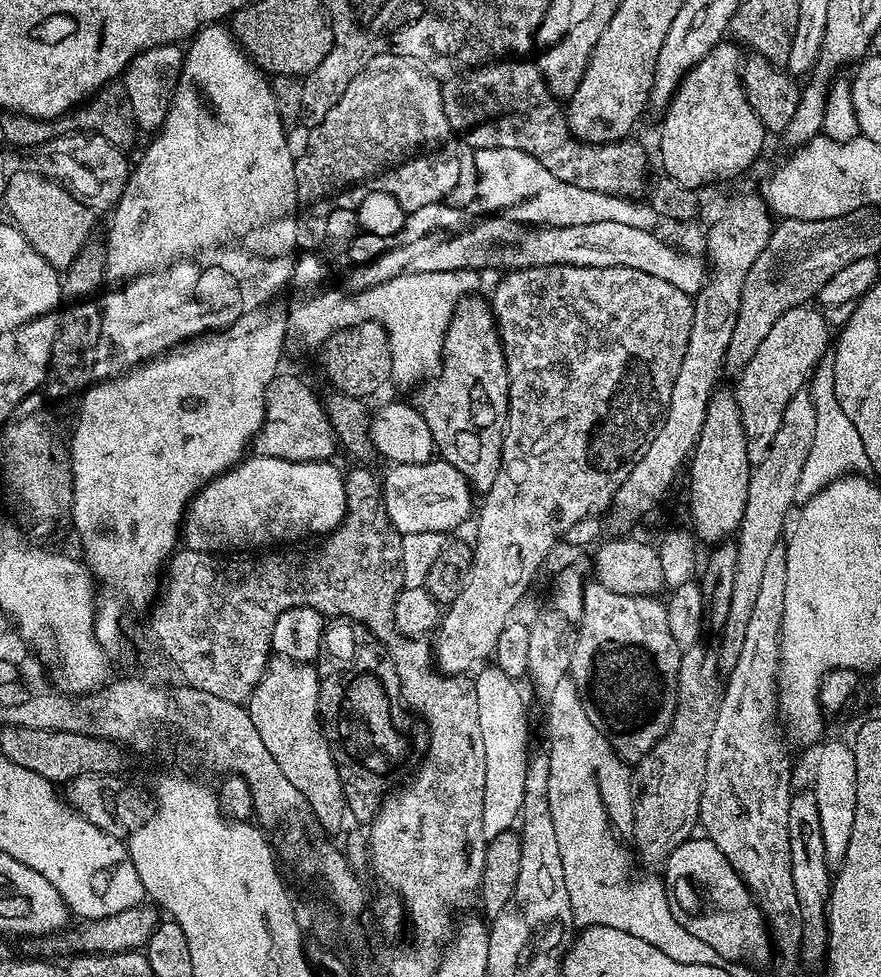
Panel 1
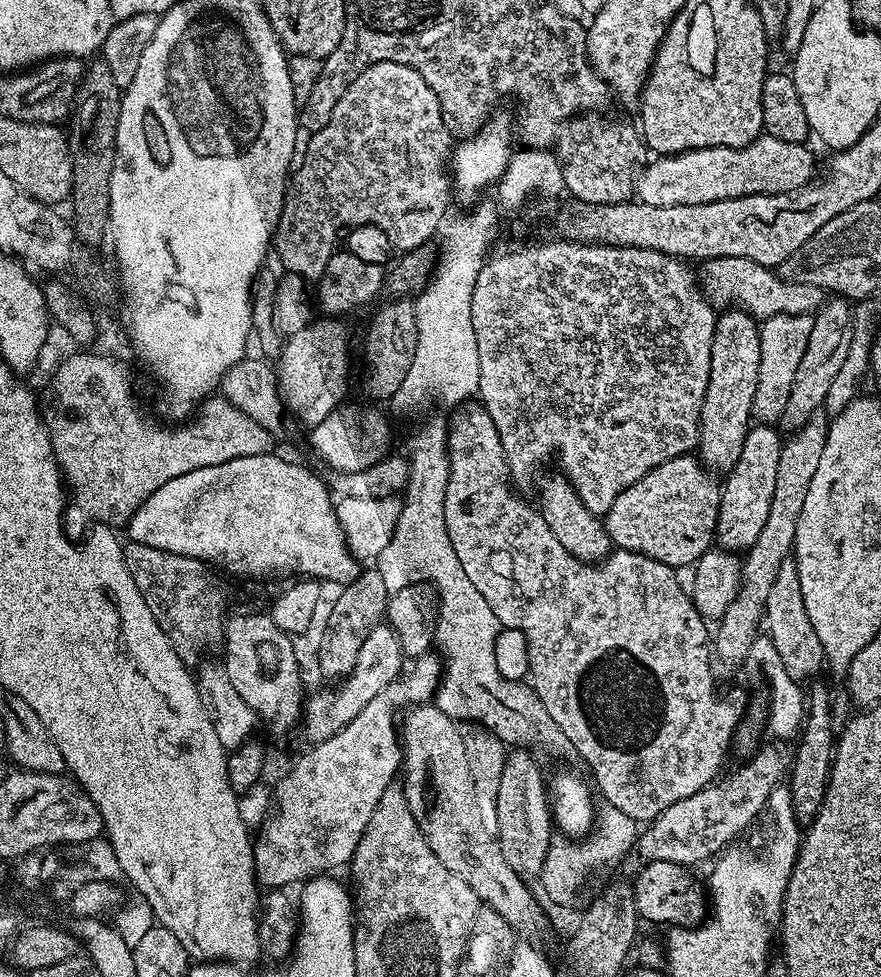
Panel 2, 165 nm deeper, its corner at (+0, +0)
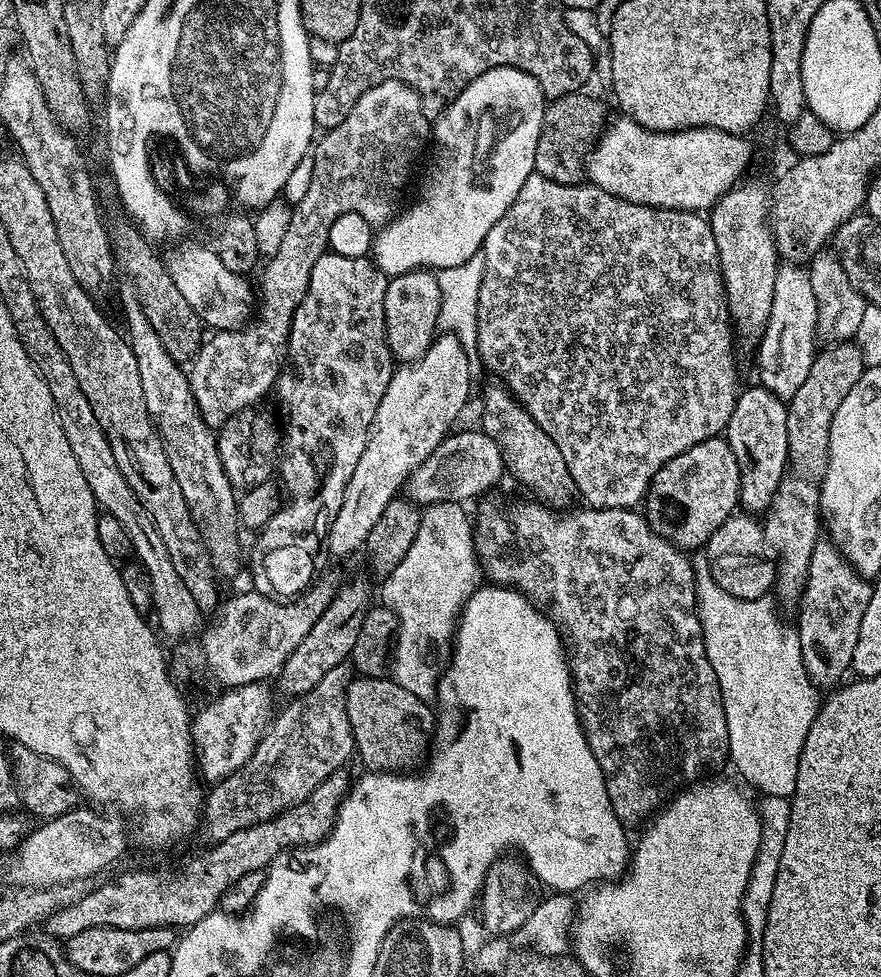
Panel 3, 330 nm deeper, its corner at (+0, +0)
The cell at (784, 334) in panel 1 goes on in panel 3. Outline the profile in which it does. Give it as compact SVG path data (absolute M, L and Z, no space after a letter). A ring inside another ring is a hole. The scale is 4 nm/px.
M781 263L774 278L774 306L770 306L770 322L758 341L760 353L756 356L756 364L760 367L759 383L780 400L787 402L794 394L798 394L802 382L806 382L806 377L810 374L810 366L814 366L814 358L818 351L817 322L818 302L814 298L814 286L811 285L807 271L799 264Z

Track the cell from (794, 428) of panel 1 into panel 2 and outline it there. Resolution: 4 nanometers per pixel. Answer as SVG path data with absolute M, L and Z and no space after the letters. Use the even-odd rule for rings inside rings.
M828 298L812 316L810 342L806 342L802 362L798 362L798 371L790 386L790 398L786 398L786 410L779 423L785 433L791 434L797 428L806 426L806 422L824 408L826 394L830 394L830 382L834 382L838 369L844 365L846 350L850 350L852 310L853 305L847 299Z

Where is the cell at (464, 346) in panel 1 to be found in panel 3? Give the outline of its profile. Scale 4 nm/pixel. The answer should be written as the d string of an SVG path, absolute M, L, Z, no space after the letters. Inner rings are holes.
M531 503L508 508L505 512L488 512L480 521L475 521L476 559L480 561L483 575L491 583L521 592L539 612L543 612L560 629L561 637L570 653L572 688L576 691L576 709L580 715L580 725L594 758L598 758L598 766L606 782L606 794L610 794L610 806L616 817L626 826L636 823L639 825L659 812L677 792L699 781L711 764L718 763L722 758L724 760L728 750L726 714L719 684L707 657L706 646L703 644L703 630L696 609L695 578L691 559L681 549L666 542L666 538L657 536L647 519L639 511L631 508L584 506L581 507L581 512L568 510L557 515L543 503Z

